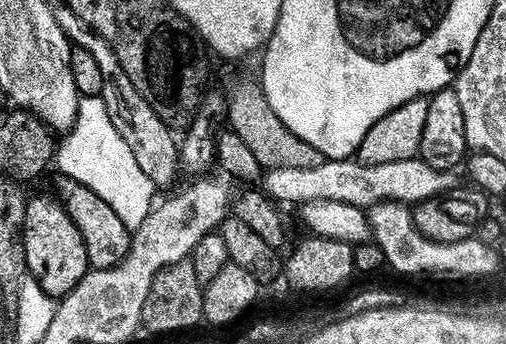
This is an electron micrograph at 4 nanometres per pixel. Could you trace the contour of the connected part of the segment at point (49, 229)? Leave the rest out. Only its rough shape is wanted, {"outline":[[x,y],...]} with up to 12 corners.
{"outline":[[31,196],[26,271],[62,298],[91,263],[81,230],[52,196]]}

